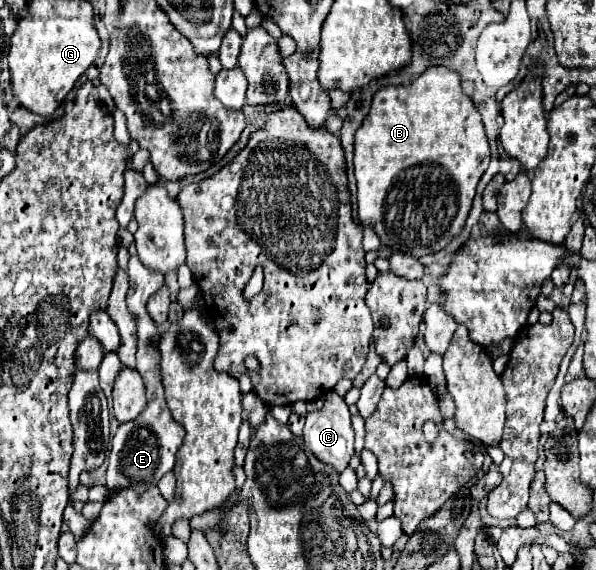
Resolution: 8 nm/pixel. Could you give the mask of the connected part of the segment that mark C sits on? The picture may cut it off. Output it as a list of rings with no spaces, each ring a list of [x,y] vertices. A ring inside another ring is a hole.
[[[329,392],[325,396],[325,404],[321,410],[307,414],[307,424],[303,430],[303,440],[307,442],[307,450],[315,454],[321,462],[333,466],[337,472],[343,472],[353,456],[353,428],[351,428],[351,414],[345,400],[337,392]]]

